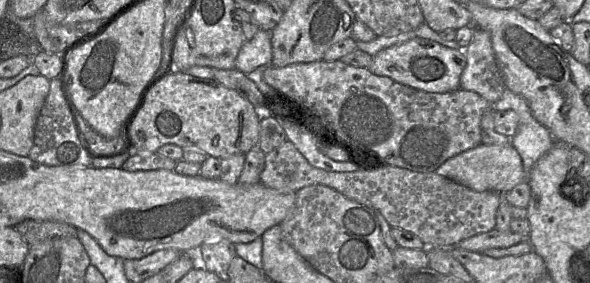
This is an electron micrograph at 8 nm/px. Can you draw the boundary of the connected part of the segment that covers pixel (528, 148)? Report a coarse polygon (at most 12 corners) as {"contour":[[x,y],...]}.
{"contour":[[507,88],[491,105],[513,110],[519,122],[510,143],[521,156],[526,180],[557,142],[528,103]]}

